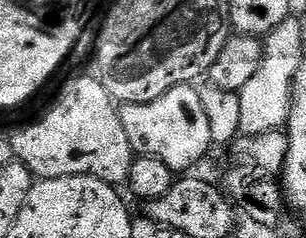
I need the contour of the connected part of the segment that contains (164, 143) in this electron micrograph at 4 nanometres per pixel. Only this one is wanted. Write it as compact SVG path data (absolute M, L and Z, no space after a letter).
M184 85L169 89L157 101L152 103L125 103L119 107L121 125L125 129L125 137L129 137L129 145L136 156L148 155L157 157L157 161L165 161L169 169L176 173L187 173L190 167L195 167L207 155L207 150L213 147L210 135L209 116L202 105L200 88L195 85Z

